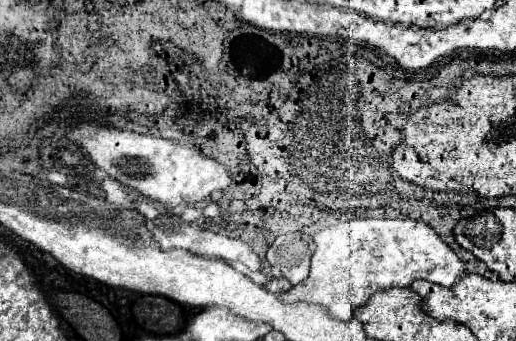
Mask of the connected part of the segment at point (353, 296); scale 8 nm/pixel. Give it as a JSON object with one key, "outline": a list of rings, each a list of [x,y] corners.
{"outline":[[[351,219],[325,227],[315,237],[311,273],[291,291],[279,295],[287,303],[307,301],[327,309],[335,319],[349,321],[373,293],[393,287],[409,287],[415,279],[425,279],[451,287],[461,275],[463,263],[423,221],[413,219]]]}

